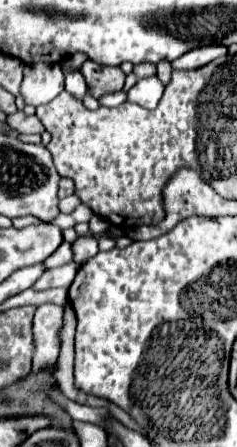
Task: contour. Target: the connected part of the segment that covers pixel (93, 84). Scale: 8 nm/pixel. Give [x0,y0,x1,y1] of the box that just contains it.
[80,59,126,99]

